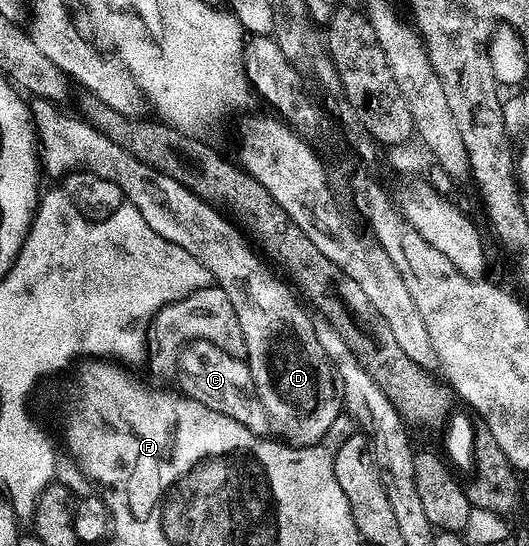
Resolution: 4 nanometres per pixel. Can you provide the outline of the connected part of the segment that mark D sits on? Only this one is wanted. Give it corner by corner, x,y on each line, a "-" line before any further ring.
33,98
30,103
30,120
34,134
38,140
38,159
52,175
57,177
75,169
89,171
98,177
106,177
106,181
114,181
118,189
122,189
125,200
142,213
142,221
158,237
186,249
190,257
194,257
208,270
211,282
221,287
230,297
230,305
238,313
238,325
242,325
242,337
246,341
246,362
254,377
254,385
262,405
272,422
271,430
290,447
312,446
319,442
326,429
334,420
342,415
341,391
337,375
331,361
326,357
322,345
318,345
318,337
312,328
313,320
296,304
294,296
287,287
279,283
272,275
259,275
256,270
260,263
254,252
248,248
243,237
215,211
213,204
207,199
194,194
186,185
174,181
166,173
138,161
122,145
114,145
110,137
98,133
92,124
83,118
75,119
72,115
60,111
57,104
47,103
45,99

